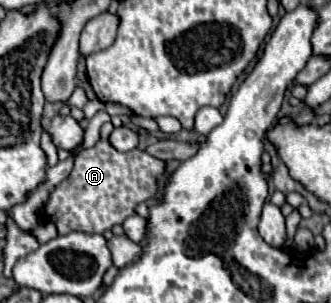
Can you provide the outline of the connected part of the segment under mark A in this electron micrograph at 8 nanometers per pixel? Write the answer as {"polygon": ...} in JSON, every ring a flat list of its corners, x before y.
{"polygon":[[111,122,103,124,101,140,93,148,81,150,75,158,73,172,49,192,49,198,41,208,41,216,43,220,55,224,59,234,75,230,103,234,115,224,123,224,129,216,135,216,137,204,157,194,157,180,165,172,165,162,139,148,131,152,115,150,109,146,111,130]]}

